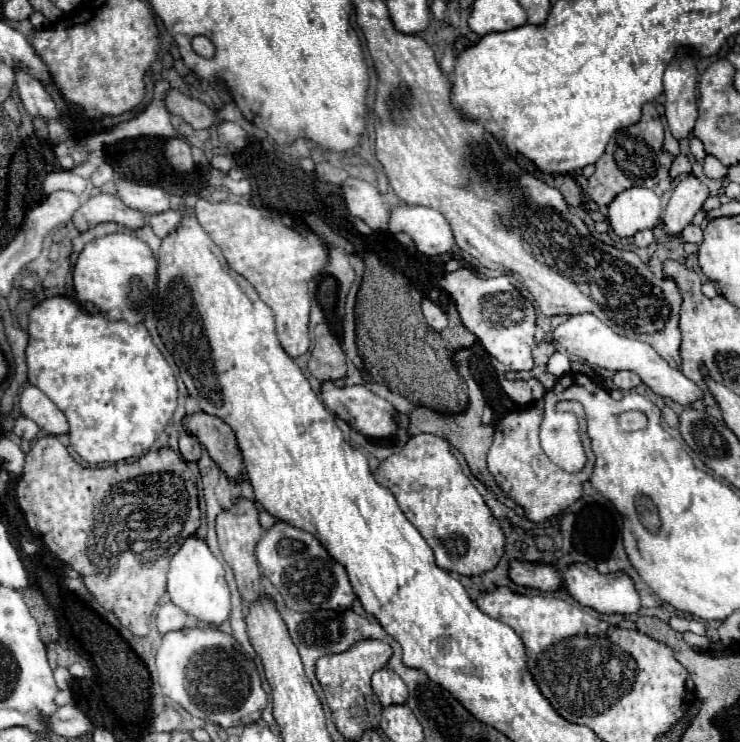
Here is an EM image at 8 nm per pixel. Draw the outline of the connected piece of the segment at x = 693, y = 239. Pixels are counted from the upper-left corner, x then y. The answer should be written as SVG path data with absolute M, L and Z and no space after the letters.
M689 225L689 227L685 227L681 235L683 235L683 239L689 241L689 243L701 243L701 241L703 241L701 227L697 227L697 225Z

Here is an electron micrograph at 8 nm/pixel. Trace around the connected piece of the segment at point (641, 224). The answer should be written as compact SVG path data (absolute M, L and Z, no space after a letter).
M633 187L609 205L609 223L619 237L633 237L637 231L657 227L661 211L661 199L651 189Z

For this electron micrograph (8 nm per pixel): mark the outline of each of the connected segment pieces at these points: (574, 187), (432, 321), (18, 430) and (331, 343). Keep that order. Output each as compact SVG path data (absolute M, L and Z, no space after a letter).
M555 175L553 185L563 193L571 207L581 207L581 187L569 175Z
M423 299L423 315L427 319L427 325L433 327L435 331L441 331L447 327L447 315L431 299Z
M19 417L17 421L15 421L15 435L19 437L19 439L27 439L27 441L33 441L37 435L39 435L39 425L35 423L35 421L31 421L31 419L27 419L27 417Z
M325 323L315 327L315 347L309 359L309 371L319 381L335 381L345 377L345 353Z

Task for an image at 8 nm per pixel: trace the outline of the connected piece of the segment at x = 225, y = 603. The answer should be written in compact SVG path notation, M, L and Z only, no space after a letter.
M199 535L187 537L181 549L173 555L167 569L167 591L177 607L189 615L195 615L203 625L221 625L229 617L231 595L225 581L225 569L221 561L209 551L207 541Z

